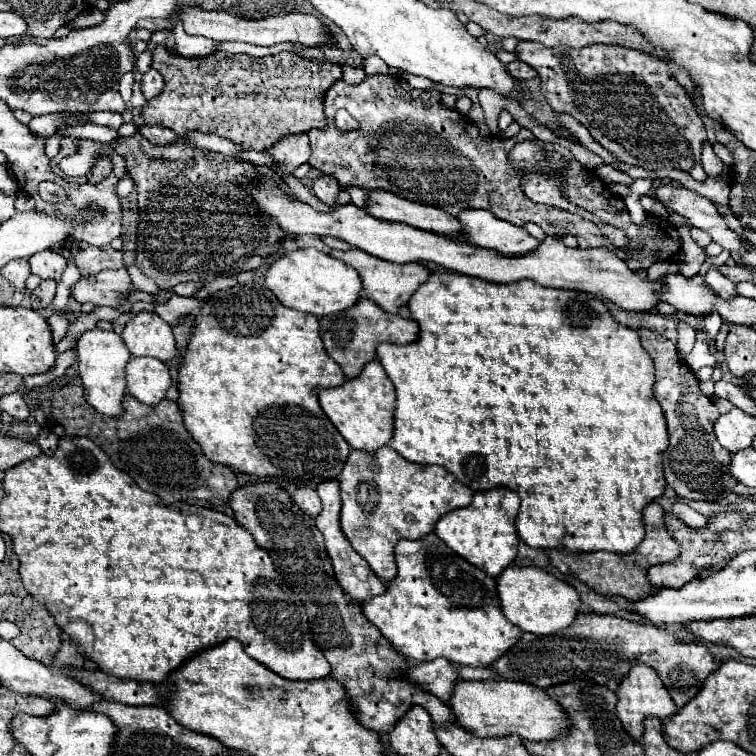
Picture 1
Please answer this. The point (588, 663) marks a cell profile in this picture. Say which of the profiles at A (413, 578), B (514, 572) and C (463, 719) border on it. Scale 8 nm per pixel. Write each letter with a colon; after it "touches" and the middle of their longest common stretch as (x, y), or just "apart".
A: touches (497, 658)
B: touches (554, 631)
C: touches (522, 681)

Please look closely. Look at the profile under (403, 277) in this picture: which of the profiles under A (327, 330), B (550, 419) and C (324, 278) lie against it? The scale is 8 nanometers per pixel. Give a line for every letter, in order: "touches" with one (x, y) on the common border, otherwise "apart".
A: touches (378, 305)
B: touches (417, 286)
C: touches (351, 267)

